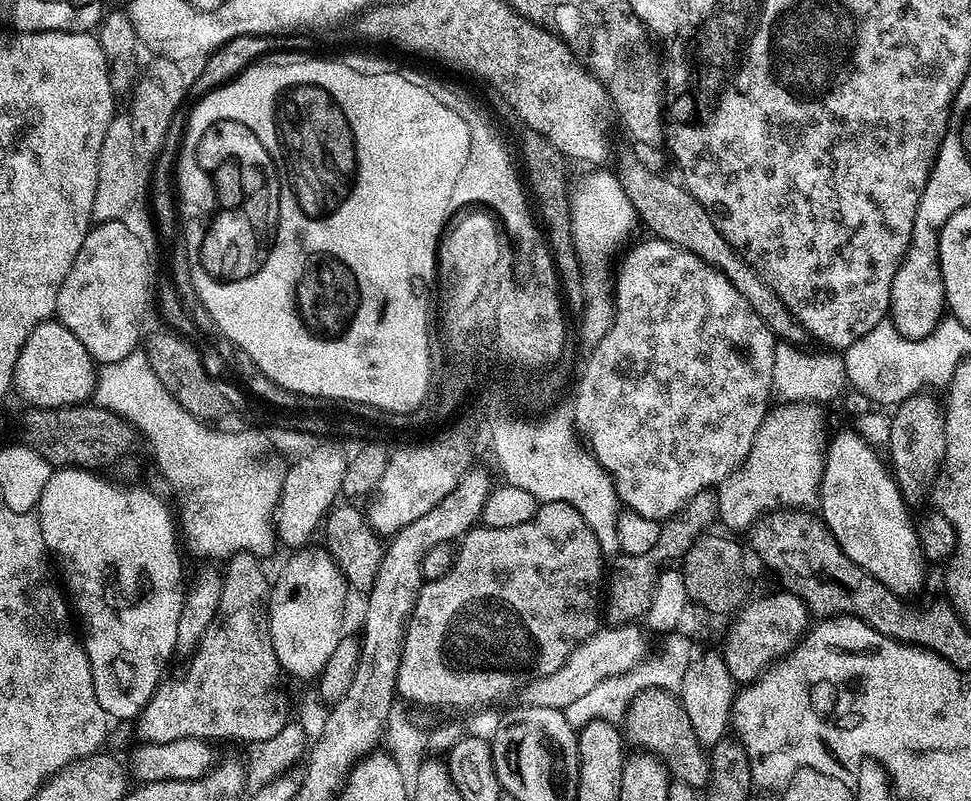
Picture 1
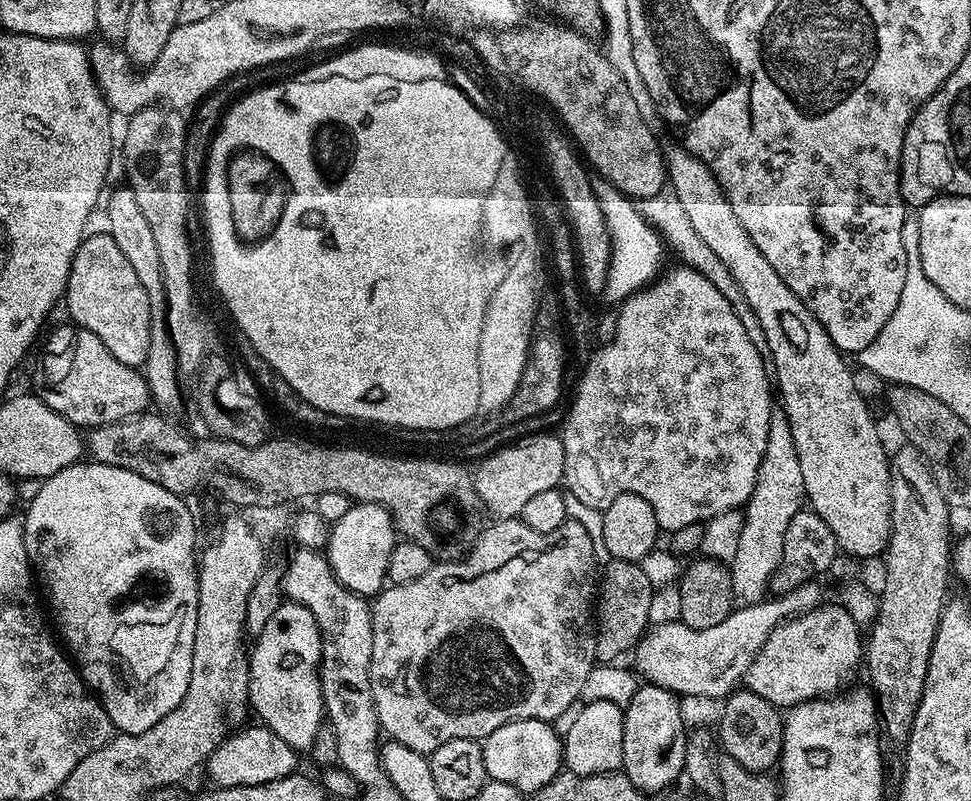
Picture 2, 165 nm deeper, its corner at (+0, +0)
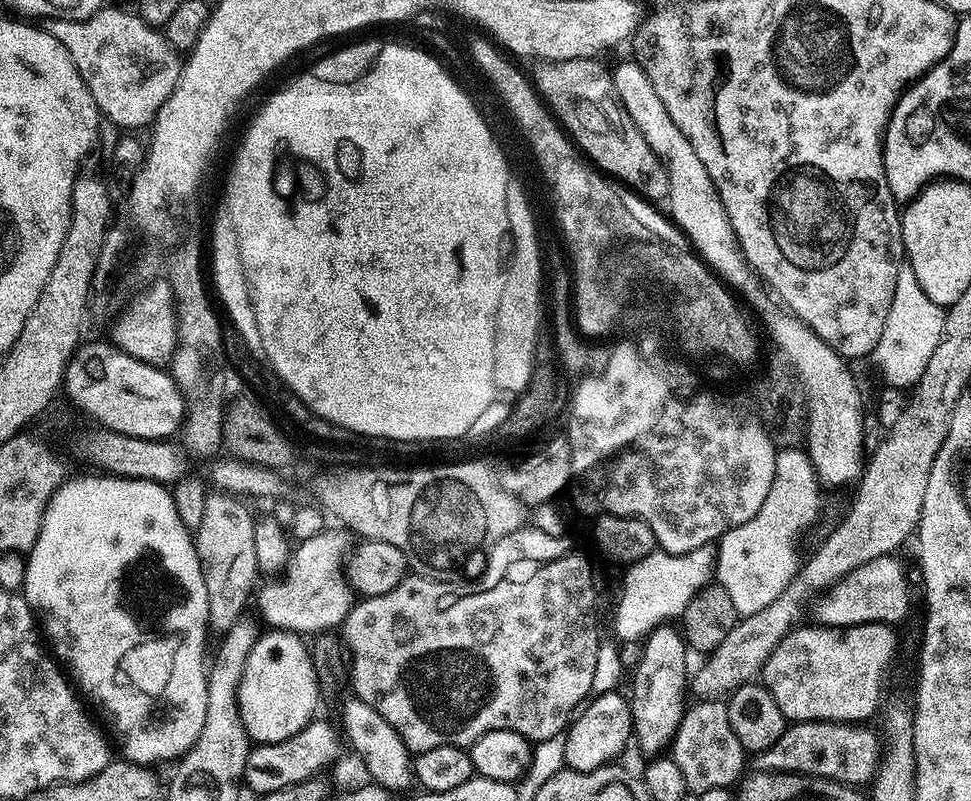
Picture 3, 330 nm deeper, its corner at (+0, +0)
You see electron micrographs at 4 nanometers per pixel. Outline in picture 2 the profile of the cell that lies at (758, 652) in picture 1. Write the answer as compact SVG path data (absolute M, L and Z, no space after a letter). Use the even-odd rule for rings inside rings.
M825 602L819 608L783 620L758 650L743 683L758 698L766 698L776 708L787 710L807 700L839 693L856 667L861 667L865 652L861 625L854 622L843 603Z

